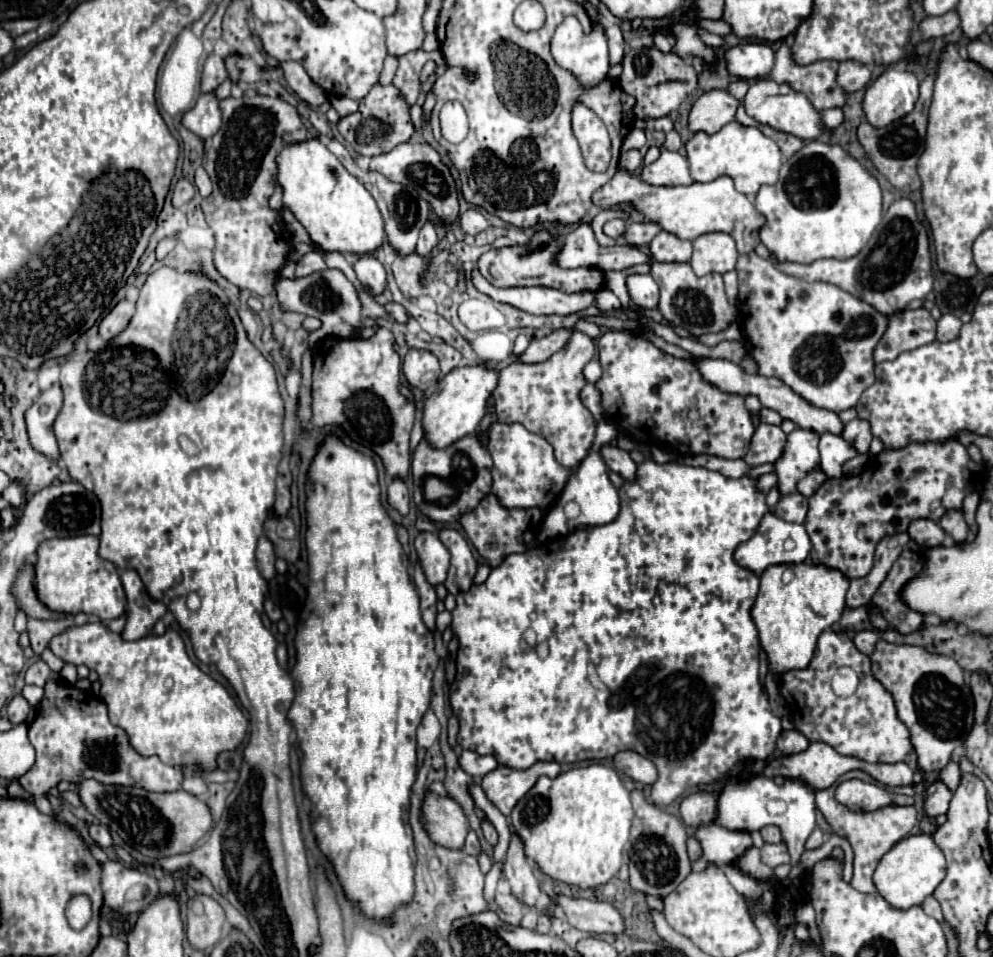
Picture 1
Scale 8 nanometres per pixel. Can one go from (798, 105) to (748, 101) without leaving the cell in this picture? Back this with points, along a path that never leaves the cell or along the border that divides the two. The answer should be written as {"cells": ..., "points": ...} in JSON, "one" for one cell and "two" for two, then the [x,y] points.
{"cells":"one","points":[[753,110]]}

